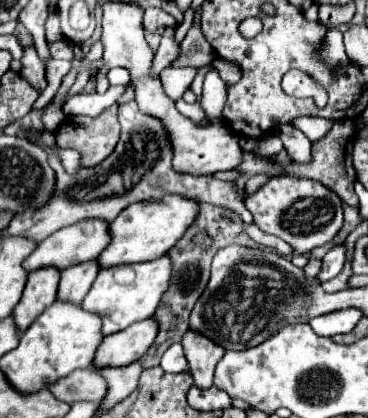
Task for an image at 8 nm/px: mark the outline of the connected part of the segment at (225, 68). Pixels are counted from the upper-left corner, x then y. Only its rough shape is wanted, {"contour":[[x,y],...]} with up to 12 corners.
{"contour":[[216,58],[212,65],[227,85],[242,77],[238,66]]}

